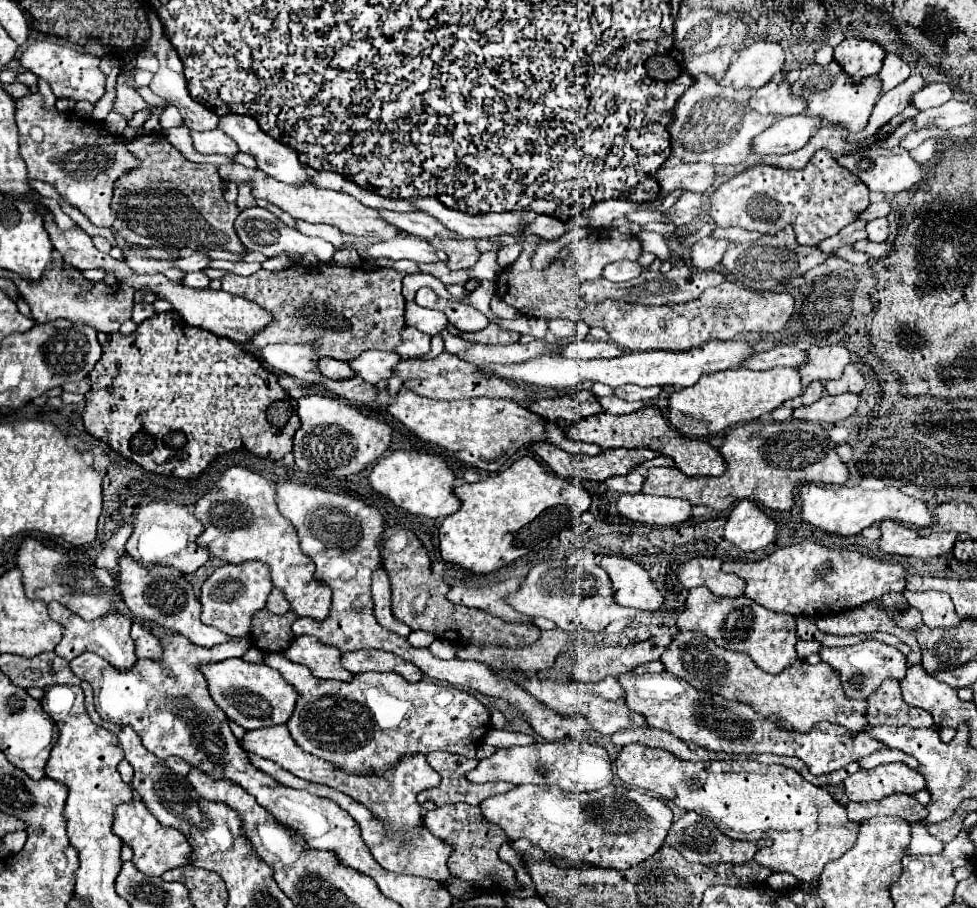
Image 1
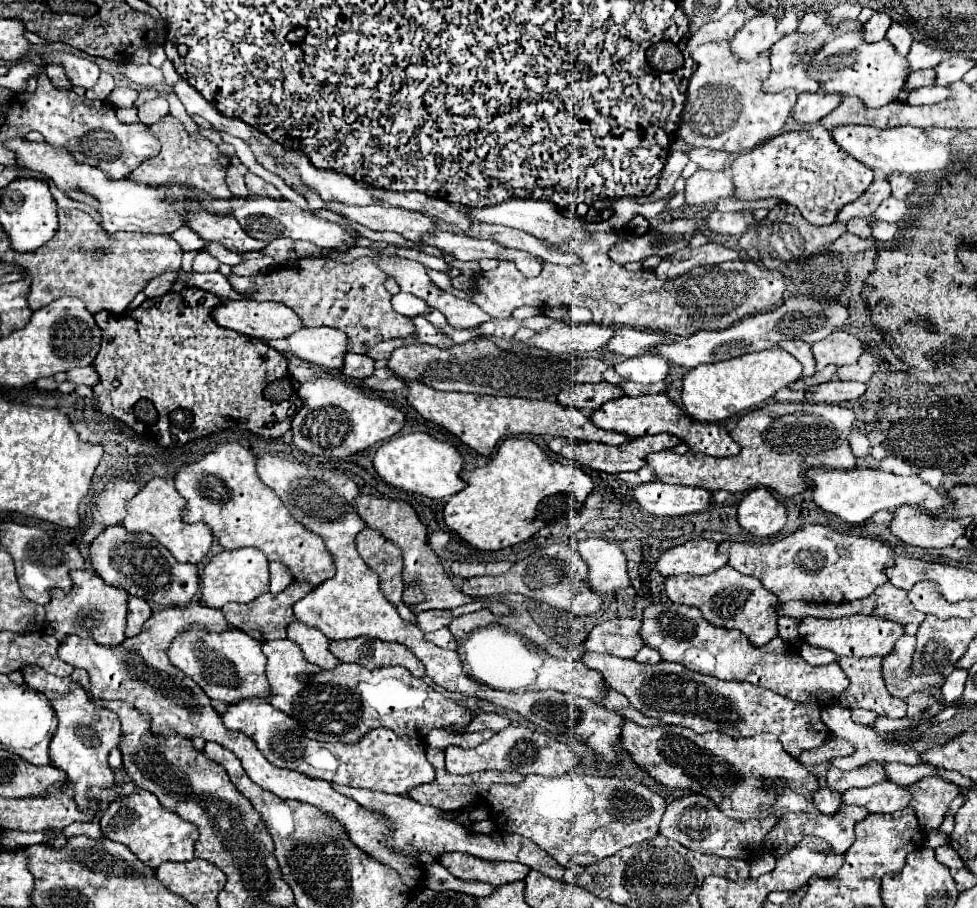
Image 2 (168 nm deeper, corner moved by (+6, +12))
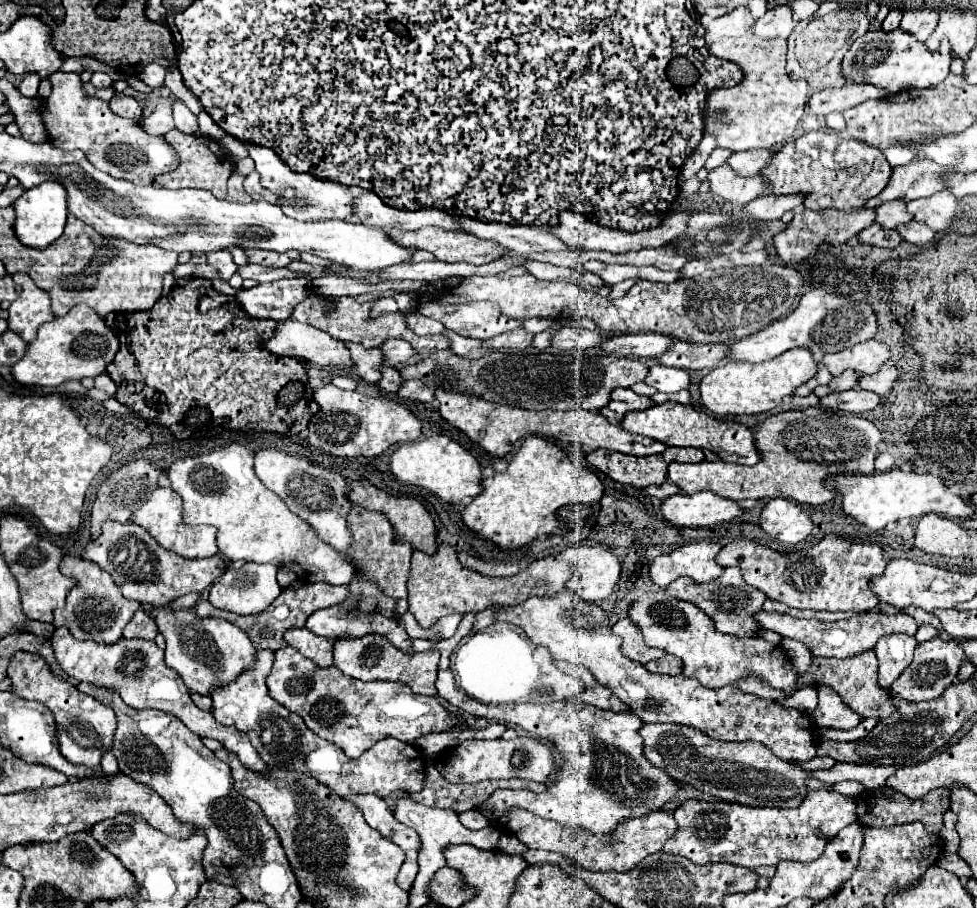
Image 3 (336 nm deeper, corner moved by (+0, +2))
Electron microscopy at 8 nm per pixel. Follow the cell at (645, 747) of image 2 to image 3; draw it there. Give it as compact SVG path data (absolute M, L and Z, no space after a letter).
M653 723L639 729L643 753L651 765L663 769L679 783L713 795L727 803L753 807L799 807L807 797L805 779L809 773L791 763L783 763L763 743L723 743L707 737L703 731L671 723Z

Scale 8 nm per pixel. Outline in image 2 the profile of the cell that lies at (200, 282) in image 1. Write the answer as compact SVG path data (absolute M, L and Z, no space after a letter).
M199 251L197 257L195 257L195 261L193 261L193 271L197 271L197 273L217 271L219 265L221 265L221 263L219 263L213 255L209 255L207 251Z

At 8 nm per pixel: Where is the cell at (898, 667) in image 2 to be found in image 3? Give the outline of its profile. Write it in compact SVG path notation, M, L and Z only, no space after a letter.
M885 635L875 645L875 655L879 659L879 685L887 691L895 683L895 679L903 673L905 667L911 665L913 651L917 647L915 637L907 635Z

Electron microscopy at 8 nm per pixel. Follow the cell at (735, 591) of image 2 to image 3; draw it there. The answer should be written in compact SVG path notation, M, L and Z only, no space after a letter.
M727 567L719 579L715 579L711 583L703 583L703 585L697 585L687 577L679 577L667 587L667 591L673 597L677 597L681 601L689 601L689 603L697 605L701 611L705 611L713 619L717 631L721 631L721 633L727 633L733 637L743 637L743 639L755 639L757 633L761 631L761 625L755 621L753 615L761 611L761 605L765 603L767 595L763 595L763 591L759 591L757 587L747 585L745 579L741 579L739 569L735 569L735 567Z

